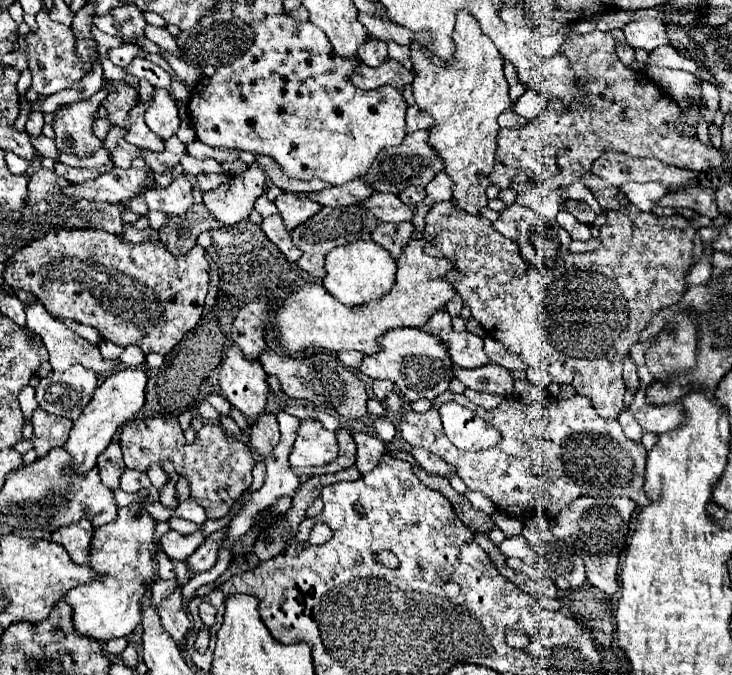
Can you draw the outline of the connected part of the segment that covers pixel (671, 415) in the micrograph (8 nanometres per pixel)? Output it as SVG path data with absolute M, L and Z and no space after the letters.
M640 368L640 390L634 396L632 404L626 406L628 412L636 418L636 422L642 426L644 432L654 432L654 434L662 434L662 432L670 432L672 428L678 428L684 420L682 416L682 408L678 402L666 404L666 406L652 406L646 404L644 392L646 388L652 384L654 376L648 372L648 368Z

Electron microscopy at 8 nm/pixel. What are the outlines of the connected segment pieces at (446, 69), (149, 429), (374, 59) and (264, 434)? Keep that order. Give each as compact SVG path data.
M470 12L456 14L456 28L452 40L456 44L454 58L448 60L442 68L432 64L430 52L426 48L430 40L428 32L414 34L414 42L410 46L410 58L414 64L414 82L412 92L416 104L434 116L434 126L430 128L428 142L442 156L446 168L454 182L454 202L468 214L478 214L488 206L486 188L490 186L490 172L494 166L494 150L498 136L496 118L514 108L514 102L508 96L508 82L502 72L504 58L498 48L480 32L480 24L476 24Z
M148 418L134 420L126 424L120 432L120 446L124 452L124 462L128 468L146 470L152 462L170 458L176 466L176 472L190 480L192 498L204 506L208 518L222 518L230 512L230 506L246 492L252 484L254 458L246 444L230 440L224 430L212 422L206 422L198 432L192 444L186 444L184 434L176 418Z
M372 40L372 42L364 42L358 48L358 56L366 66L378 66L384 60L388 60L388 52L386 52L386 42L382 40Z
M262 414L250 430L250 446L256 450L260 458L266 458L272 448L278 444L280 432L274 414Z

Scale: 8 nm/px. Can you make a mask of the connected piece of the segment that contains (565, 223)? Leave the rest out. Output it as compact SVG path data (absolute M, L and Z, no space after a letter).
M562 210L556 220L572 236L572 240L590 240L590 228L588 228L588 224L580 224L570 212Z

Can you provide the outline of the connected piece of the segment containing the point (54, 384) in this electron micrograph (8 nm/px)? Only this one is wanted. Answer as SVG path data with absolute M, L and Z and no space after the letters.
M74 364L64 372L52 372L46 378L40 378L36 386L36 400L46 412L66 416L76 420L84 406L92 400L92 392L98 386L98 376Z

